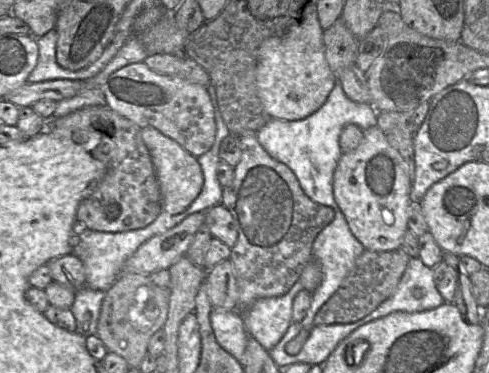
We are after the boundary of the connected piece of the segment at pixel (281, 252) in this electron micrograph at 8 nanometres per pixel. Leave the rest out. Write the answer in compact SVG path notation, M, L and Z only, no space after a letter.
M256 132L236 136L240 139L242 155L235 167L232 184L223 188L221 204L231 212L238 231L238 239L231 248L229 259L237 280L237 311L243 315L256 300L284 295L293 287L312 260L313 242L333 221L334 211L312 201L305 194L294 172L268 154L259 143Z

